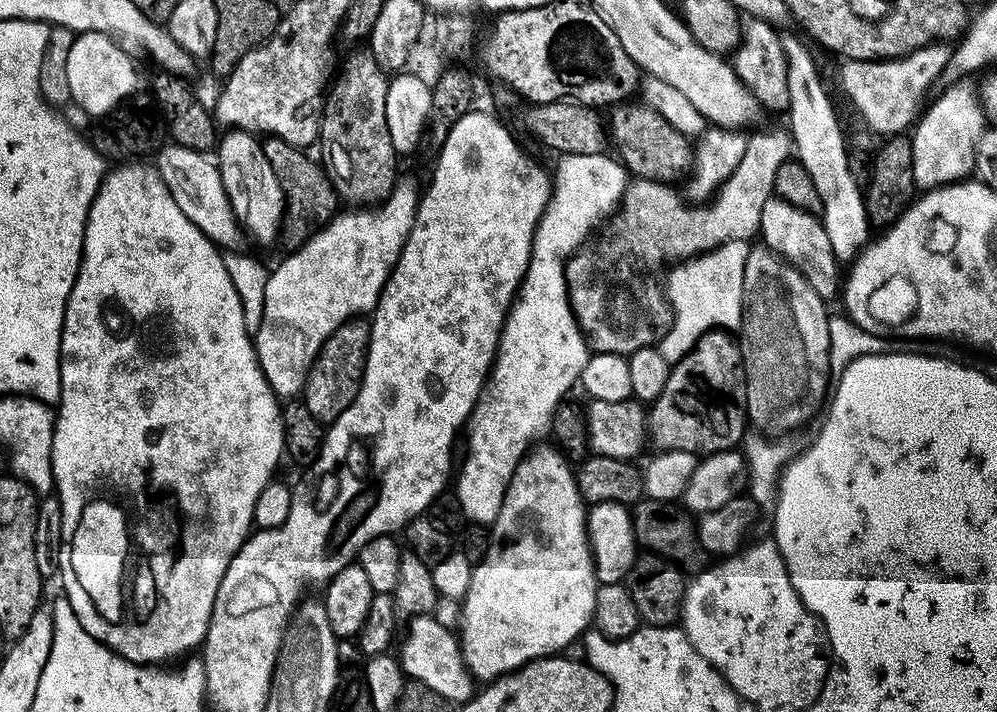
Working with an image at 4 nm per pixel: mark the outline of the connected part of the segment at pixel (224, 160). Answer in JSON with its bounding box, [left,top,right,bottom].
[216,128,285,244]

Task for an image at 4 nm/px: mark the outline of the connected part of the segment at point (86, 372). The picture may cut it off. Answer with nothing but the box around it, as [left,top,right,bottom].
[52,164,285,666]

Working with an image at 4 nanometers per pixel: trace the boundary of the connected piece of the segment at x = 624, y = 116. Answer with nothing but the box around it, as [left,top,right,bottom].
[610,102,693,183]

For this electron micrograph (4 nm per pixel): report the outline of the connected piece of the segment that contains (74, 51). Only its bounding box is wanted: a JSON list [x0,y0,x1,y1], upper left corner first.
[66,32,136,117]

